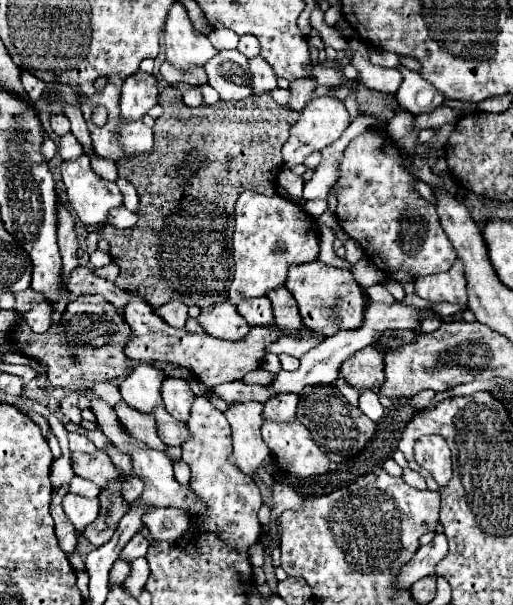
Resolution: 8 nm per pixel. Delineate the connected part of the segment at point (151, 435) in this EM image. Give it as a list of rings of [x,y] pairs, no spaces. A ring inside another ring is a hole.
[[[124,401],[118,403],[114,411],[118,413],[118,421],[122,421],[122,427],[130,433],[130,437],[142,441],[150,449],[158,449],[158,451],[166,449],[166,445],[162,445],[162,441],[156,435],[156,423],[152,417],[138,413],[136,409],[128,407]]]

